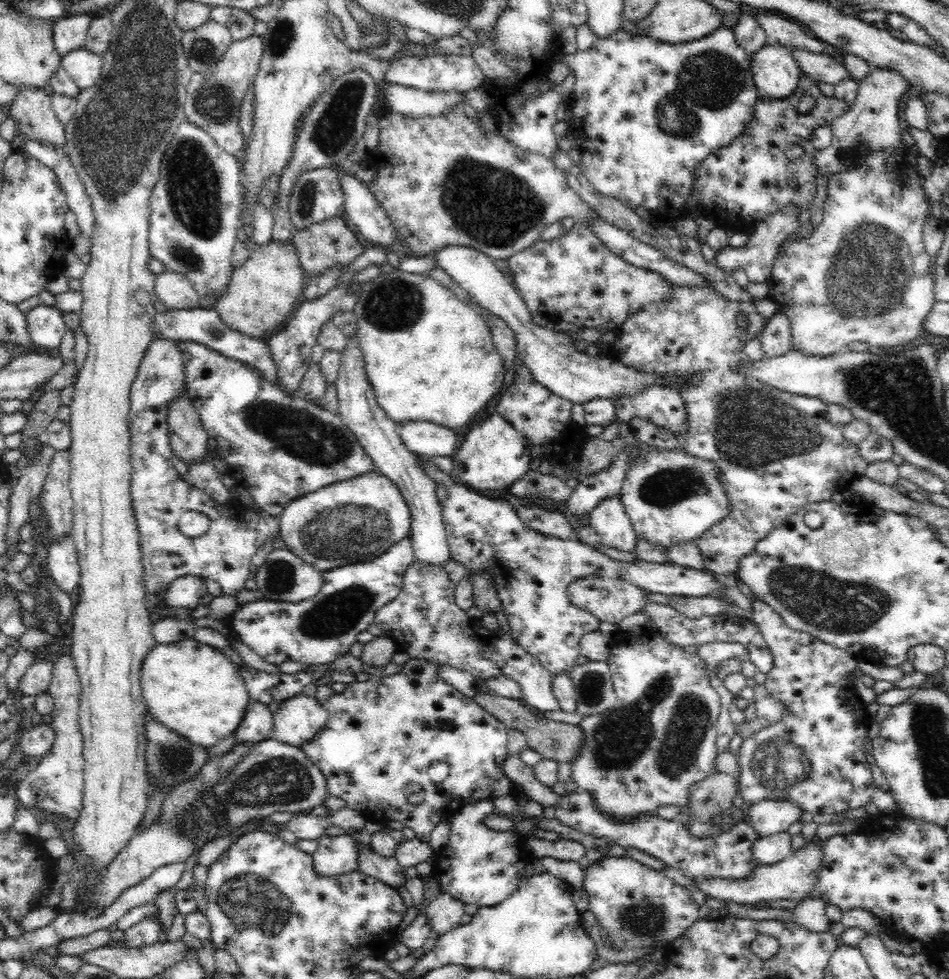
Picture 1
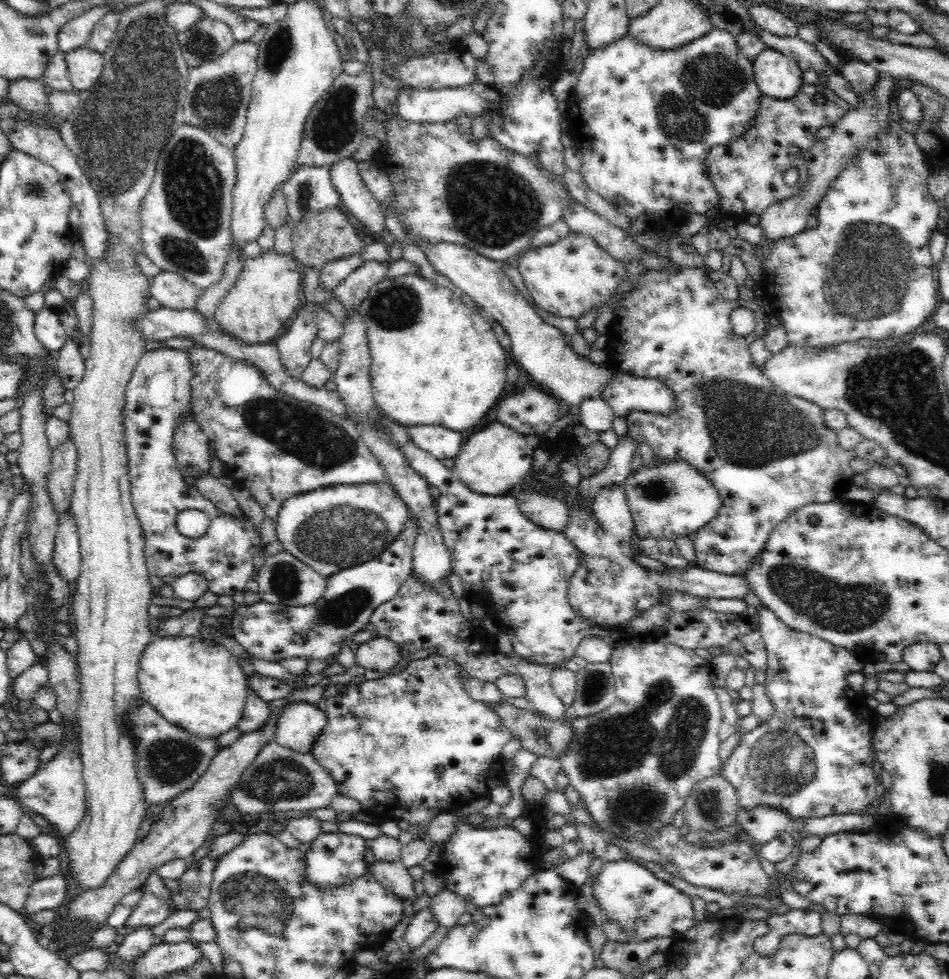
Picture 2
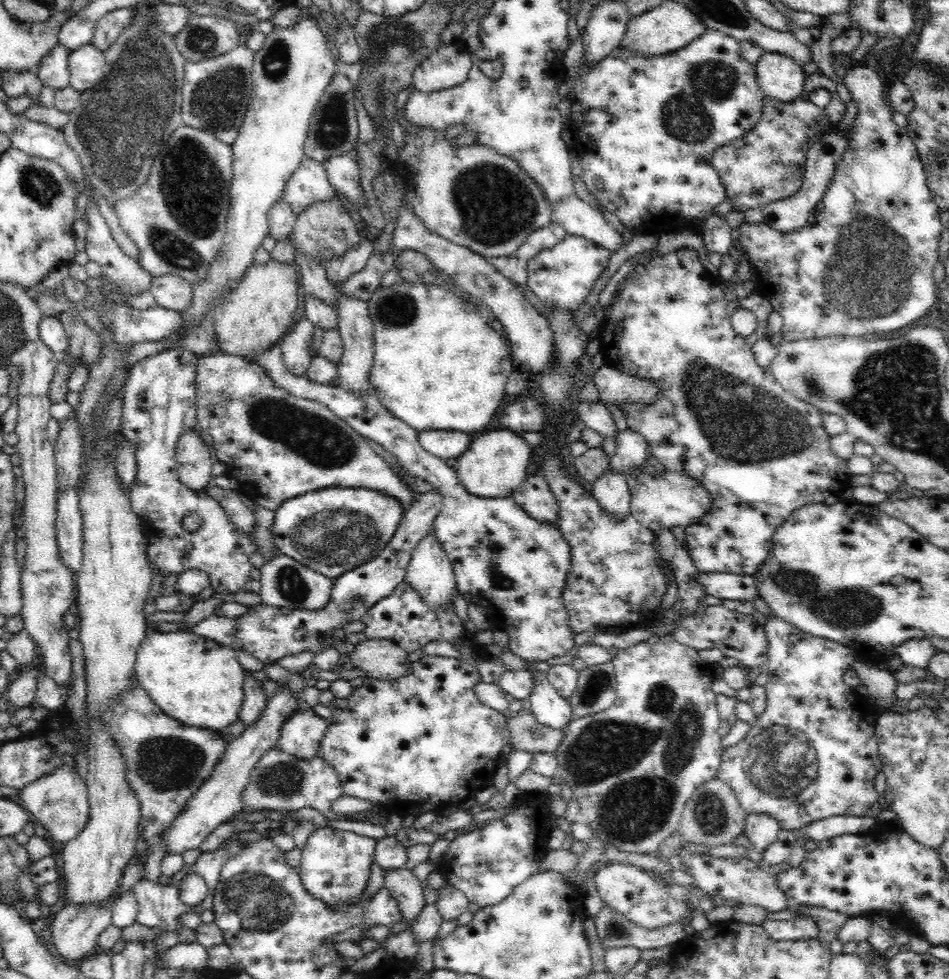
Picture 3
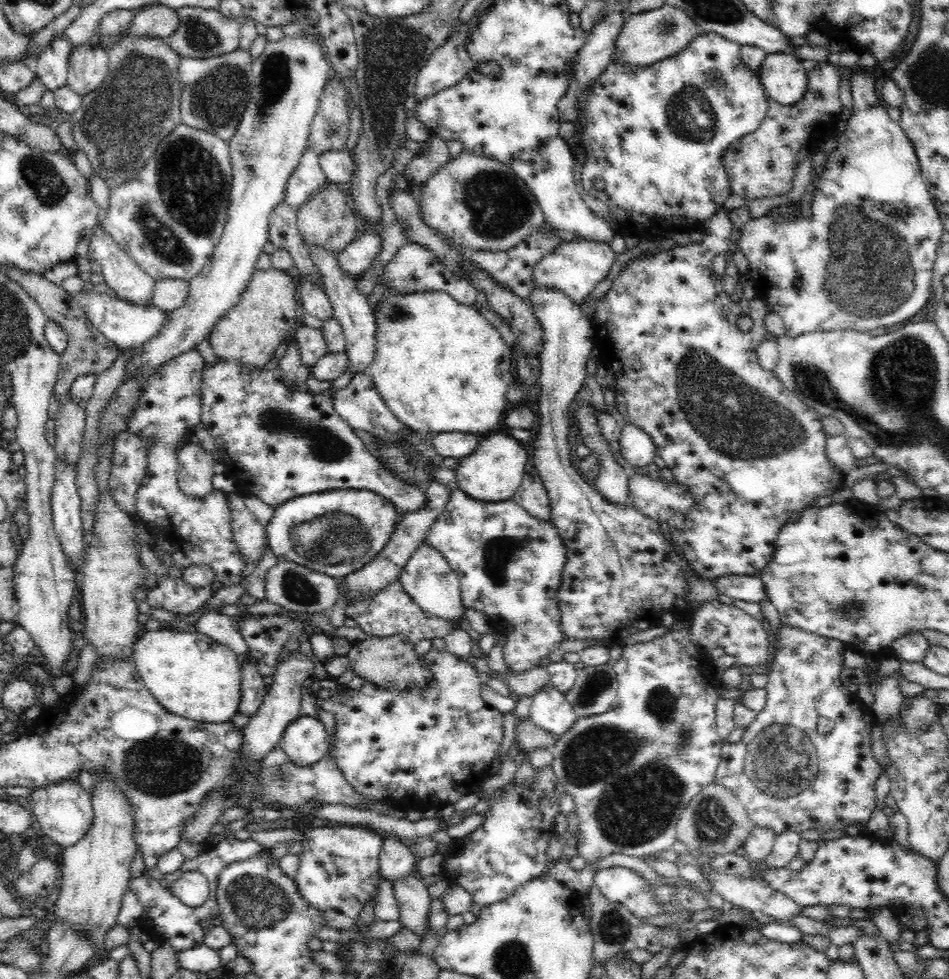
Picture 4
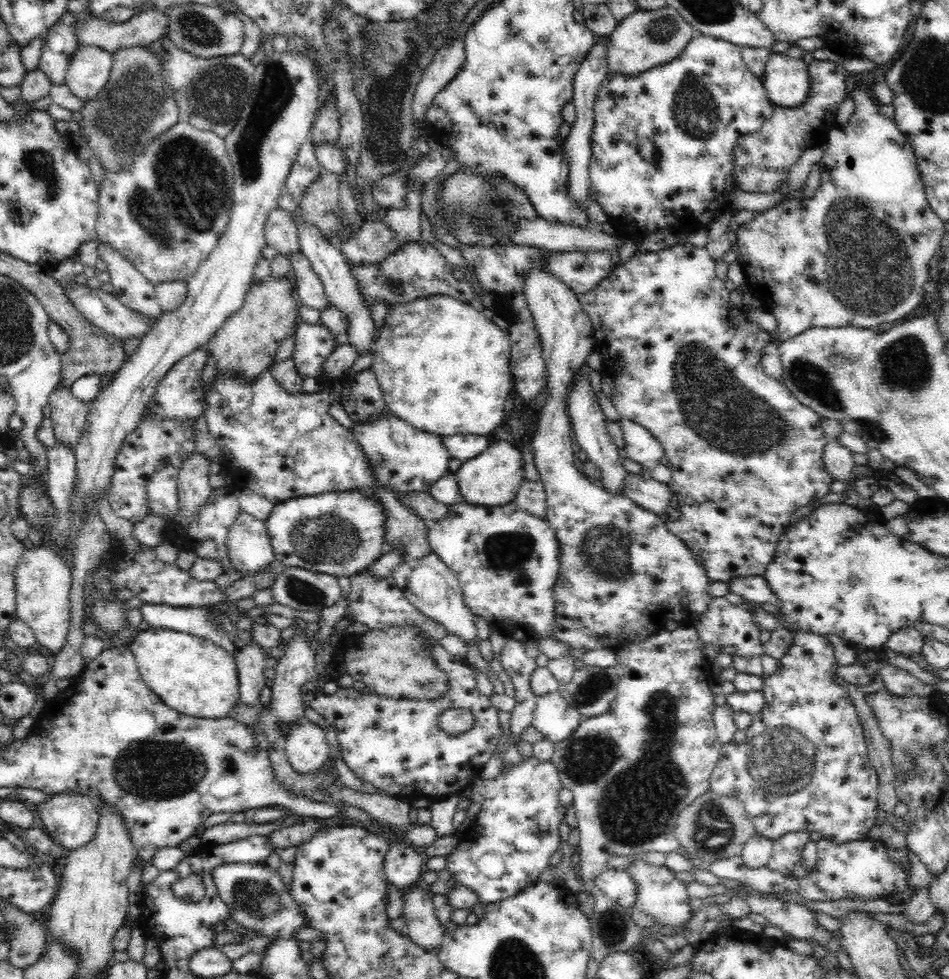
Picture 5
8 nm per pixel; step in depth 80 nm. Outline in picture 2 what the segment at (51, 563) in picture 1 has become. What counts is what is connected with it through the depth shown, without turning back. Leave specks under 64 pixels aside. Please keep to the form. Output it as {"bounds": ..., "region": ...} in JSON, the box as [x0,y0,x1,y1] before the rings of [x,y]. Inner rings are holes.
{"bounds":[52,513,81,588],"region":[[[72,513],[62,515],[58,521],[58,530],[52,550],[52,565],[58,575],[74,588],[81,571],[80,543],[76,533],[76,519]]]}

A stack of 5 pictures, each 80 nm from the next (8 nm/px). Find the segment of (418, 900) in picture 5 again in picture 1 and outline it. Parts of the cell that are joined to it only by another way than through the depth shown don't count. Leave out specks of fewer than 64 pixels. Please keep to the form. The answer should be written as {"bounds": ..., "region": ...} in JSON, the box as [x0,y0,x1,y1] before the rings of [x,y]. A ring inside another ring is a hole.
{"bounds":[346,832,404,888],"region":[[[346,832],[346,835],[356,837],[356,845],[358,845],[358,856],[356,856],[356,865],[358,870],[368,876],[380,879],[384,884],[392,888],[398,888],[400,884],[404,884],[404,875],[402,875],[402,867],[398,861],[392,856],[380,856],[371,849],[371,845],[367,837],[356,835],[352,832]]]}

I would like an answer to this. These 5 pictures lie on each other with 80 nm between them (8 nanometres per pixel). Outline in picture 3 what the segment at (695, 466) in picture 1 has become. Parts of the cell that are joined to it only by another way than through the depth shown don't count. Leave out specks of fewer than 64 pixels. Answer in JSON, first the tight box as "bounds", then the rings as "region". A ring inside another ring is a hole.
{"bounds":[625,469,711,534],"region":[[[665,469],[658,476],[636,475],[631,471],[625,475],[631,496],[631,515],[644,528],[658,534],[660,530],[672,531],[682,527],[684,530],[696,524],[705,514],[711,512],[711,494],[690,474],[679,470]]]}

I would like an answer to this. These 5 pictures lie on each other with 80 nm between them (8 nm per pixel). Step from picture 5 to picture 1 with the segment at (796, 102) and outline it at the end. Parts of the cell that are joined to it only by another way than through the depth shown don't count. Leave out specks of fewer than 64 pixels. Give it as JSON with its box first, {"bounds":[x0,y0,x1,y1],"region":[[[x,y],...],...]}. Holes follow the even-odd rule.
{"bounds":[750,43,803,98],"region":[[[778,43],[764,44],[753,52],[750,68],[758,92],[772,98],[790,96],[803,73],[791,51]]]}

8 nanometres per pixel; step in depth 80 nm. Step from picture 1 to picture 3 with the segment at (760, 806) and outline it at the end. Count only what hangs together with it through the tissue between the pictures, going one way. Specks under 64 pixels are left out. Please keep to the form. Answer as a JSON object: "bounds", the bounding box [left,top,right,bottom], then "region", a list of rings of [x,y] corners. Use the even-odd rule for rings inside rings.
{"bounds":[744,812,782,850],"region":[[[752,812],[747,814],[744,820],[744,832],[748,836],[752,846],[762,850],[768,848],[772,842],[775,842],[782,830],[777,818],[764,814],[763,812]]]}

